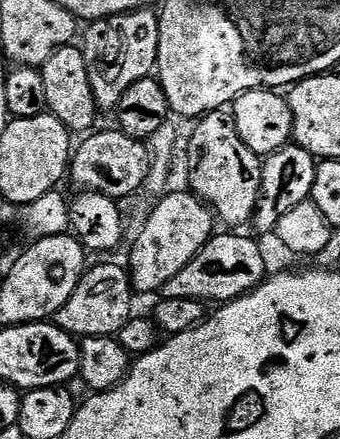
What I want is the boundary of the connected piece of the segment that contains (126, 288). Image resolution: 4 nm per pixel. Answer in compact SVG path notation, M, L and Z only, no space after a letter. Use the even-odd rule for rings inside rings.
M97 265L86 268L81 282L75 287L71 299L57 312L55 323L63 331L78 339L83 337L117 337L129 322L133 309L135 290L130 274L117 265Z

